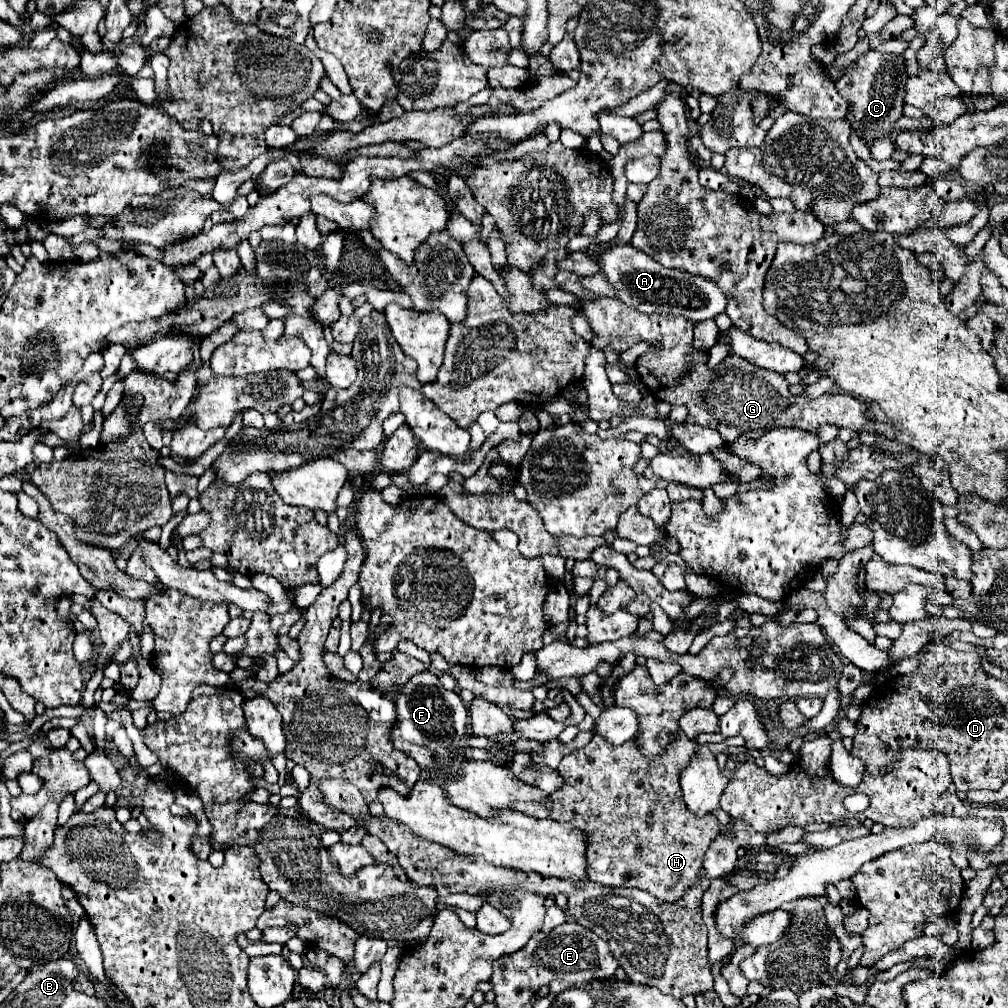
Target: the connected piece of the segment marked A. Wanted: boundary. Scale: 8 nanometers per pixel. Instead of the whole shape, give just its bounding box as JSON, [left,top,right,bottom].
[598,244,728,322]

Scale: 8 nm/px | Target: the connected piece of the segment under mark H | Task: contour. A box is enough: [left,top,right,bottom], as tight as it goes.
[512,730,720,902]

